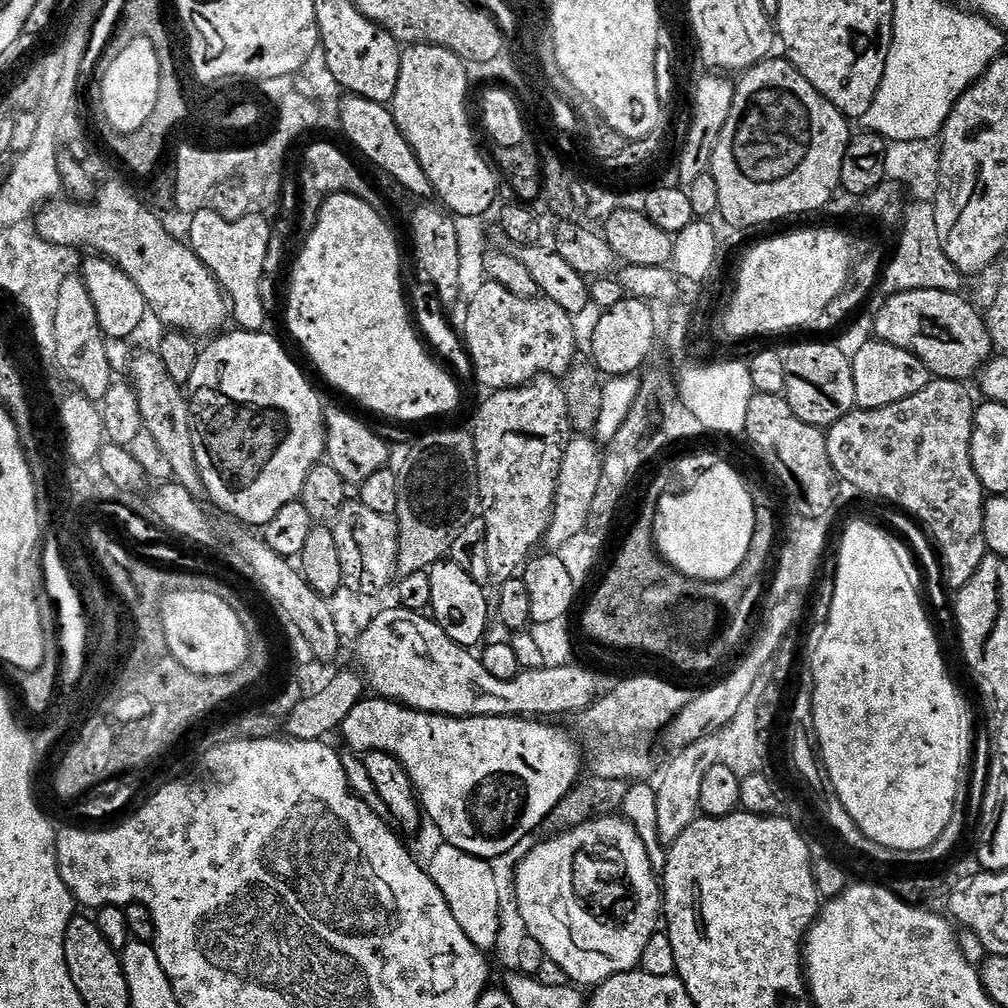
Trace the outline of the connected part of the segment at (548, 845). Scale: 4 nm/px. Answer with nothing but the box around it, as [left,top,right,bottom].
[516,815,662,986]

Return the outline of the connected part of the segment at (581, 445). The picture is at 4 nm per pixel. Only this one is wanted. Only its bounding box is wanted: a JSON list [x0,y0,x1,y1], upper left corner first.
[546,435,604,550]

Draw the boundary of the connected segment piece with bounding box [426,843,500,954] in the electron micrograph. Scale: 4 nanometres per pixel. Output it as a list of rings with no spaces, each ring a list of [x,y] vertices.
[[[441,843],[440,849],[426,864],[428,876],[442,890],[454,918],[458,918],[458,926],[478,946],[480,951],[488,954],[495,949],[500,928],[499,894],[497,883],[494,882],[494,871],[489,861],[478,858],[474,854],[466,854],[458,850],[458,846]]]

